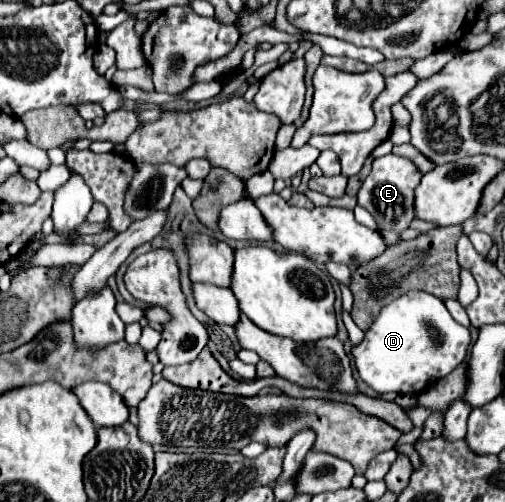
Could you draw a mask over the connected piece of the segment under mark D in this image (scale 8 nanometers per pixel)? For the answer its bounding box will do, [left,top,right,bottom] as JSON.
[353,292,469,394]

